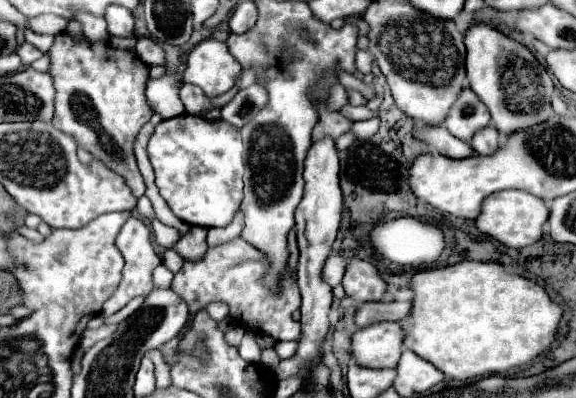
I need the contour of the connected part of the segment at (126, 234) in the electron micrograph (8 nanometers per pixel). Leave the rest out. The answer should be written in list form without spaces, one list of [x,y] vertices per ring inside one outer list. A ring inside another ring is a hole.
[[[130,217],[130,219],[124,223],[124,227],[120,229],[120,233],[118,233],[118,237],[116,237],[116,247],[118,247],[118,251],[122,251],[122,257],[124,257],[126,265],[124,265],[124,269],[122,269],[122,281],[120,281],[118,289],[114,291],[114,295],[112,295],[112,297],[104,303],[104,307],[102,307],[102,315],[104,315],[104,317],[108,317],[108,315],[120,311],[130,299],[134,299],[134,297],[138,297],[138,295],[148,295],[148,293],[154,289],[154,285],[152,285],[152,271],[162,263],[160,257],[156,255],[154,247],[152,247],[150,229],[148,229],[138,217]]]

